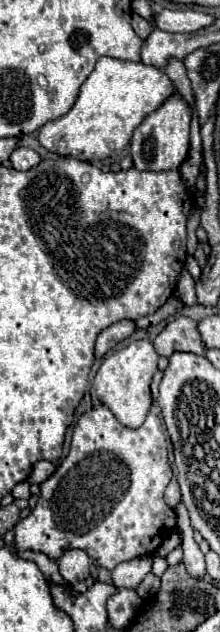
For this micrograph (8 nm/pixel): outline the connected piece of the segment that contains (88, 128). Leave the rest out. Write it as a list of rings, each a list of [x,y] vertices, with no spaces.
[[[102,56],[92,74],[80,86],[80,94],[70,112],[44,124],[38,140],[46,150],[84,162],[116,156],[130,144],[132,132],[142,124],[142,120],[174,92],[176,86],[164,70],[142,62]]]

